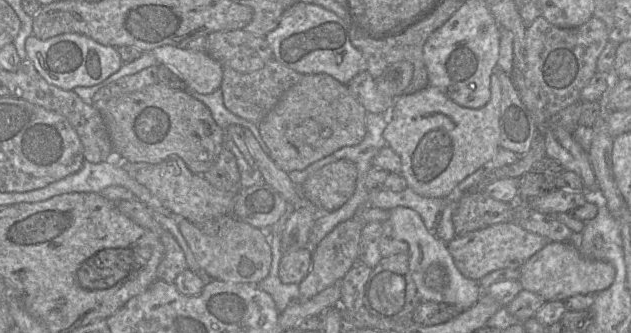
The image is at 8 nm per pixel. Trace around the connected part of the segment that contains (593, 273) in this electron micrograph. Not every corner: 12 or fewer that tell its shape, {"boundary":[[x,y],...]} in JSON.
{"boundary":[[573,241],[548,242],[520,268],[546,302],[609,288],[615,267]]}

